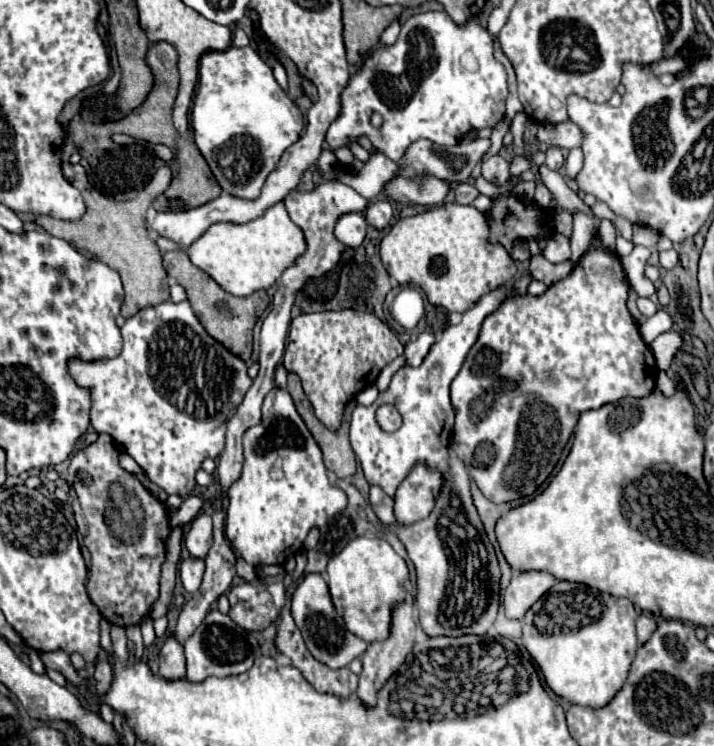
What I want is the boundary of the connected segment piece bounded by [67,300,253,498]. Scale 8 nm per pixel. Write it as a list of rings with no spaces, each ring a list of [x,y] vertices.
[[[167,300],[139,310],[135,316],[125,320],[121,336],[123,348],[117,358],[71,358],[67,368],[73,380],[91,392],[89,416],[95,432],[109,434],[141,466],[153,484],[163,488],[167,494],[187,498],[195,488],[195,472],[201,468],[201,462],[205,458],[217,458],[219,452],[223,452],[227,418],[235,416],[235,408],[247,394],[247,388],[251,388],[253,380],[247,374],[245,362],[235,360],[227,348],[205,332],[187,300],[179,304]]]

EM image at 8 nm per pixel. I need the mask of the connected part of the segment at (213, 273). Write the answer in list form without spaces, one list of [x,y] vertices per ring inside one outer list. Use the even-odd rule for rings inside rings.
[[[283,202],[273,204],[263,216],[245,224],[211,224],[211,228],[207,228],[207,232],[187,248],[189,260],[233,296],[249,296],[257,290],[273,286],[283,270],[291,266],[293,260],[303,252],[303,232],[291,222]]]

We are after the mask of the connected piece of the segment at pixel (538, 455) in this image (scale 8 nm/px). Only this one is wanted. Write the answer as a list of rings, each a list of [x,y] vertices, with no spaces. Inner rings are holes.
[[[593,234],[589,250],[567,278],[549,286],[541,296],[525,294],[507,298],[483,320],[479,338],[451,384],[451,402],[455,408],[451,450],[489,500],[501,504],[533,494],[557,466],[581,412],[601,408],[627,396],[643,398],[653,392],[657,378],[655,358],[641,338],[639,324],[627,308],[627,298],[629,280],[619,256],[603,248],[599,234]]]

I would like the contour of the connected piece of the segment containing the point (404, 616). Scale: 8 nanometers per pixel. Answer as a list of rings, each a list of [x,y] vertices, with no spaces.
[[[403,600],[399,604],[393,604],[393,614],[391,614],[391,632],[387,640],[381,642],[371,642],[365,650],[365,654],[361,656],[363,662],[363,672],[359,674],[359,688],[357,688],[357,696],[367,704],[373,706],[375,704],[375,694],[377,690],[387,682],[387,678],[403,664],[405,656],[411,652],[413,646],[413,638],[415,638],[415,616],[413,616],[413,604],[409,600]]]

